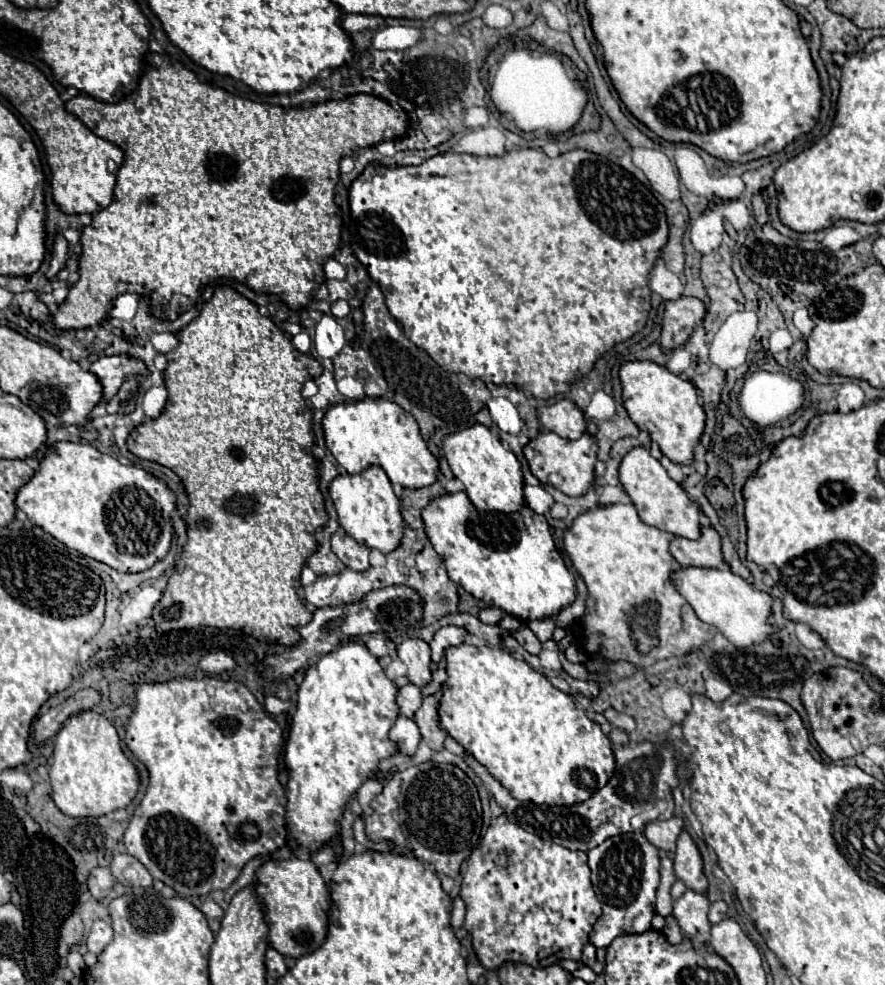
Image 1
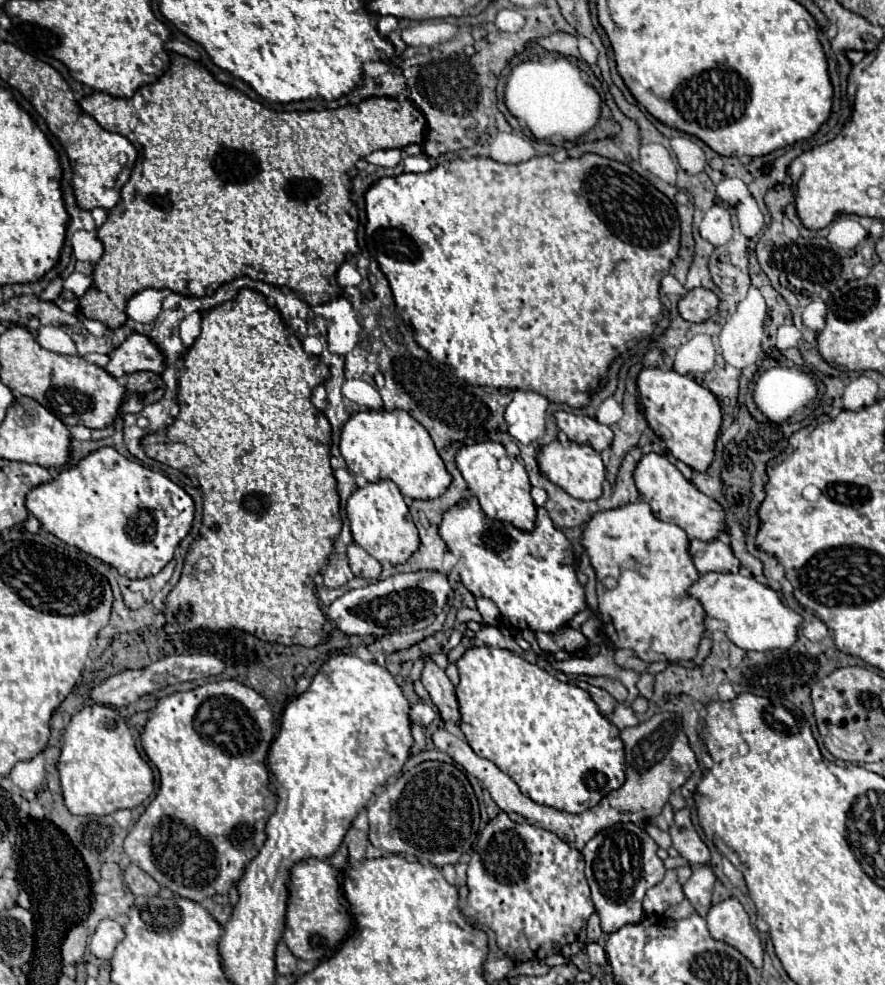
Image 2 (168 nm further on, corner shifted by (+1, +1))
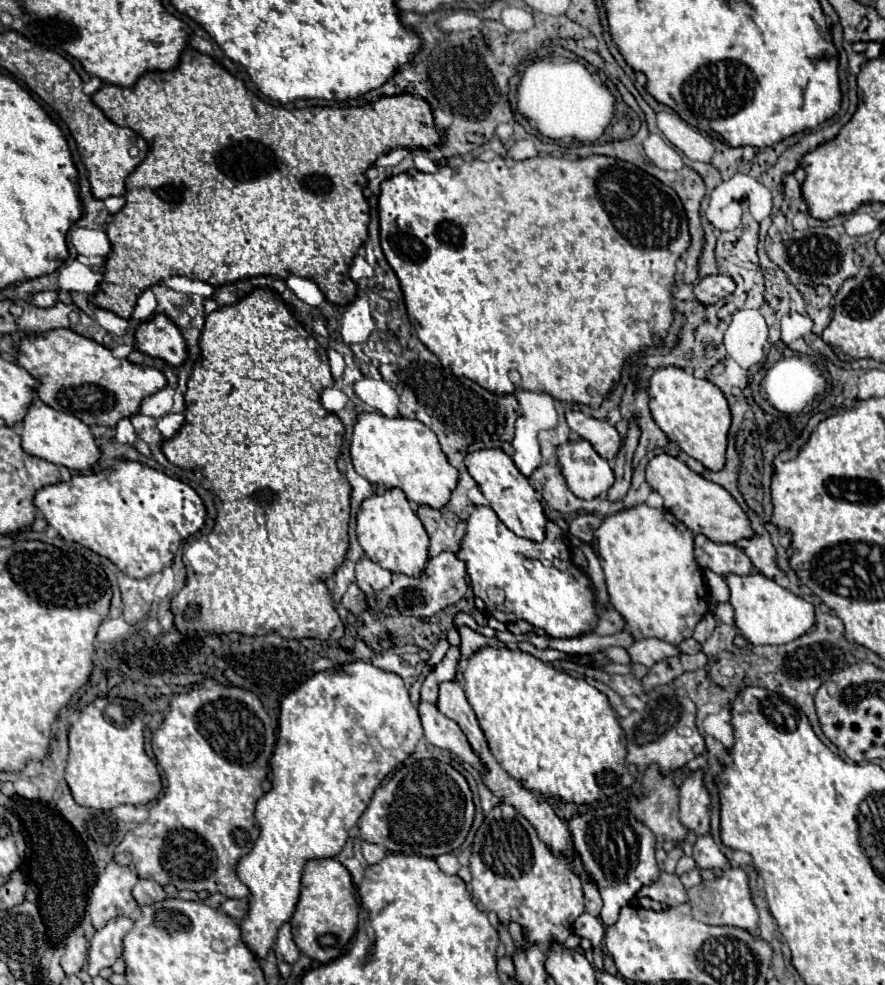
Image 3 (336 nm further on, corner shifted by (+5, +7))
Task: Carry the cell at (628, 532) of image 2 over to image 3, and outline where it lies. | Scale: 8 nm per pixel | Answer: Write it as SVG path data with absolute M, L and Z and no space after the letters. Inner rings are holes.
M646 503L604 517L600 527L594 531L592 543L604 571L610 607L622 615L622 619L626 621L624 629L630 631L636 641L656 637L666 643L680 645L684 639L692 637L696 623L708 611L708 593L702 581L702 571L694 561L692 541L692 531L676 517L672 517L672 513L664 509L652 509Z

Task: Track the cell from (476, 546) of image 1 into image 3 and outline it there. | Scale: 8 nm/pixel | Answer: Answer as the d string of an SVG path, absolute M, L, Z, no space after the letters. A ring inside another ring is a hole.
M476 505L466 519L466 533L456 557L466 563L470 587L486 603L486 613L502 623L524 619L560 639L578 637L596 625L592 583L572 563L566 535L552 521L546 523L546 539L538 543L514 535L490 507ZM490 589L494 589L494 601L488 597Z

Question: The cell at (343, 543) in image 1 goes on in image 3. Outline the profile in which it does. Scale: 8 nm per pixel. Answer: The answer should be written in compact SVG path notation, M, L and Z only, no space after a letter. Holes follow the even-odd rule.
M362 557L356 561L356 583L364 593L384 589L388 581L392 581L392 573L380 567L378 563L370 561L368 557Z

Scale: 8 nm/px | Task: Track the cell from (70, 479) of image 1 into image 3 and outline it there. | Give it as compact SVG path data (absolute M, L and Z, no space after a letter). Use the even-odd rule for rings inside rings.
M120 459L112 467L98 473L78 473L78 477L72 477L70 481L46 485L36 491L34 505L36 509L40 509L46 521L62 535L64 541L76 541L82 547L102 557L108 557L124 575L136 579L148 577L172 565L180 543L186 537L194 535L204 525L206 517L204 503L192 487L174 477L168 477L162 471L144 467L142 463L130 459Z

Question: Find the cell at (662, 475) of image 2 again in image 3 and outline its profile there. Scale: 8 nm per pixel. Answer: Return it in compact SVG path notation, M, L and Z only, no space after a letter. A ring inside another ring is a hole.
M660 453L654 459L650 459L650 463L646 467L646 481L656 493L660 493L664 497L664 507L678 521L682 521L694 535L702 533L714 543L736 543L738 539L746 539L746 537L754 535L746 513L734 501L734 497L720 485L706 481L698 473L692 473L676 457Z

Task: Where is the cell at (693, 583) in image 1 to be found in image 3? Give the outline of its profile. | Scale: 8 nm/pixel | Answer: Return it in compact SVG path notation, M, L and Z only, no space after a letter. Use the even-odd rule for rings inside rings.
M754 571L744 577L728 573L724 579L730 589L734 625L738 629L738 633L752 645L790 643L792 639L798 639L814 625L814 607L808 601L804 601L802 597L796 597L788 589L776 585L772 579L764 577L762 573Z

